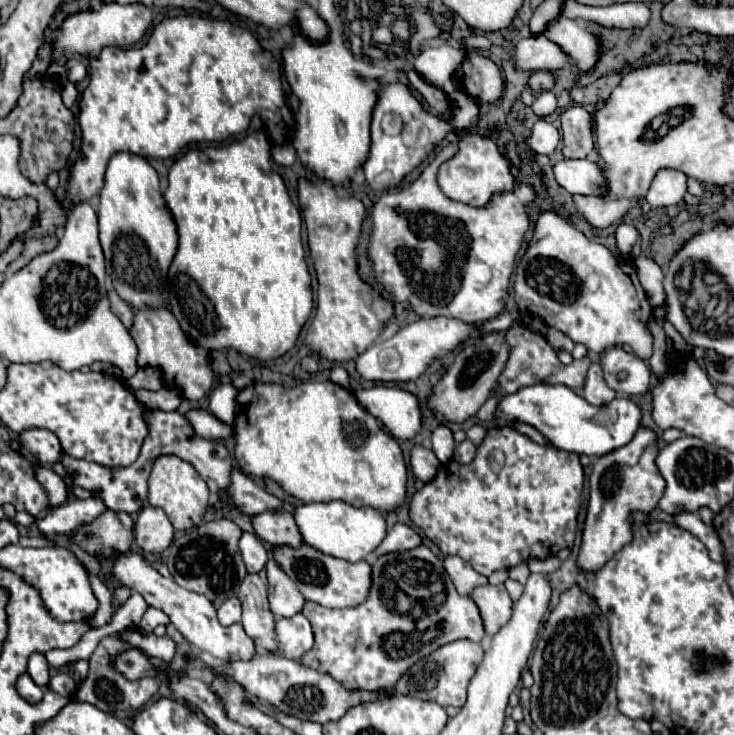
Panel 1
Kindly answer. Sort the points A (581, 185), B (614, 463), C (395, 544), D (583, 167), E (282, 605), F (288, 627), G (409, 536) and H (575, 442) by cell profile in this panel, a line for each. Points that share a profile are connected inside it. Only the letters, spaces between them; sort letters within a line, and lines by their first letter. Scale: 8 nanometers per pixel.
A D
B
C G
E
F
H

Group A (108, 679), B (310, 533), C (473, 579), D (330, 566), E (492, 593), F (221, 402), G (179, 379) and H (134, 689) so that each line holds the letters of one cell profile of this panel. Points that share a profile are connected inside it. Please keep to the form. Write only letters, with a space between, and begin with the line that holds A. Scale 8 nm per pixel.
A H
B
C
D
E
F
G

